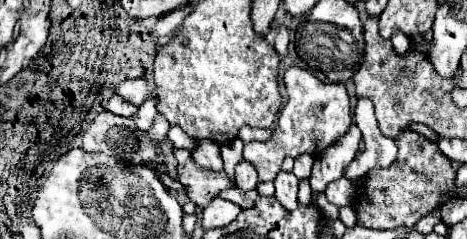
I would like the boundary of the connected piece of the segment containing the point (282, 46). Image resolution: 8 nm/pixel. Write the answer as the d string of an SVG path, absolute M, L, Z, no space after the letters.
M280 27L280 29L278 29L278 33L276 33L276 41L274 41L276 51L278 51L280 55L288 55L288 43L290 43L288 29L286 29L286 27Z

